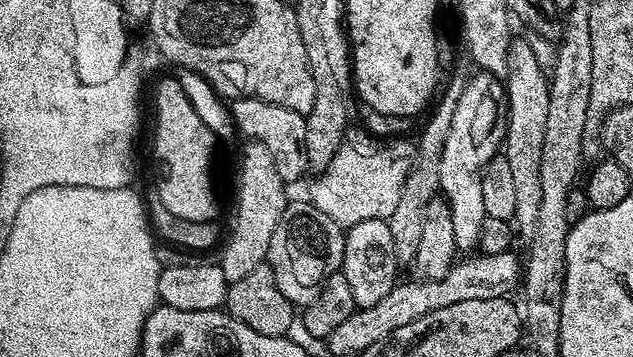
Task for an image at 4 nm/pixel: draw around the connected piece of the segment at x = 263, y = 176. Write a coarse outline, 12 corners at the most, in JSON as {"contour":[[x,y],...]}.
{"contour":[[246,140],[237,214],[219,258],[230,283],[266,264],[287,204],[267,147]]}

